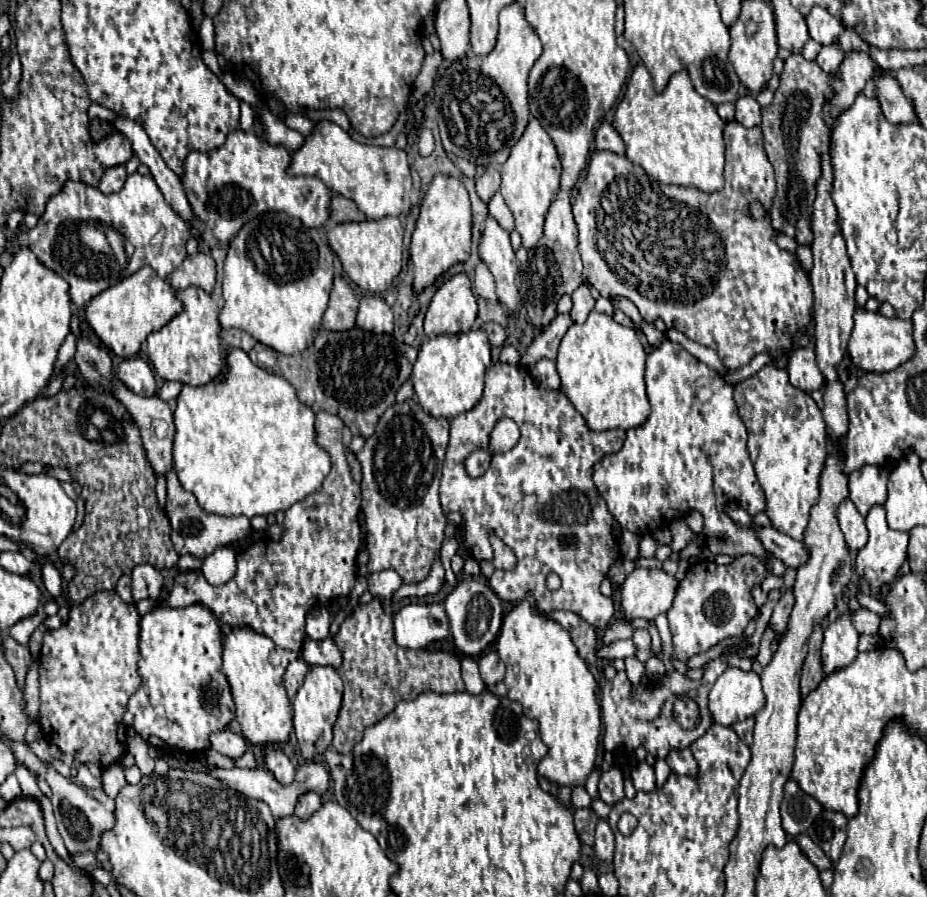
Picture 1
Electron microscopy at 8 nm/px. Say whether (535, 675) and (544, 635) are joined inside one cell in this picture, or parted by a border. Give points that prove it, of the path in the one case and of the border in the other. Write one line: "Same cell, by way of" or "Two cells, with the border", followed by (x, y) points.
Same cell, by way of (547, 657)

